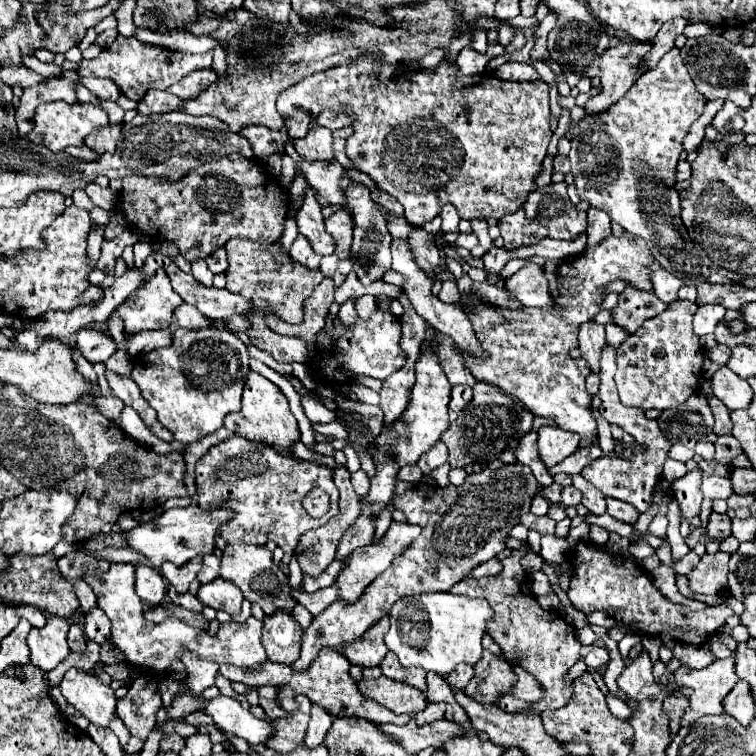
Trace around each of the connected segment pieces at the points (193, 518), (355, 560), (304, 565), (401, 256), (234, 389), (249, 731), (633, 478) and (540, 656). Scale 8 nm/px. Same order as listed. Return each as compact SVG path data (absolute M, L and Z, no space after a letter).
M190 504L186 508L170 508L156 520L128 530L126 540L128 540L128 546L142 552L148 558L150 566L154 566L154 568L160 568L160 564L164 560L170 560L176 566L182 566L184 562L188 562L194 556L214 554L214 550L216 550L214 540L216 540L216 536L220 536L220 528L226 522L230 522L232 518L234 518L234 510L230 510L226 506L216 508L212 512L198 508L198 504Z
M392 522L390 528L386 530L386 534L378 540L378 542L372 542L364 548L356 548L356 552L352 552L348 558L346 558L346 568L338 574L338 586L340 586L340 598L348 598L348 602L352 600L358 600L358 596L364 592L364 588L376 578L380 576L396 556L400 556L408 544L412 544L418 536L420 536L422 528L416 526L416 524L408 524L408 522Z
M336 466L336 470L332 470L332 478L334 478L334 484L338 486L338 492L340 492L340 510L338 510L338 514L332 516L324 526L308 530L304 536L300 536L300 542L294 550L294 556L298 558L298 564L300 564L302 572L312 576L312 578L318 578L328 568L328 564L336 558L336 550L338 550L338 544L340 544L342 536L350 530L350 526L354 524L354 520L360 516L360 510L362 510L360 498L356 496L354 488L350 484L350 472L344 466Z
M392 240L392 270L396 270L396 272L400 272L402 276L406 276L406 282L402 284L402 286L404 286L404 292L406 292L406 296L410 298L414 310L416 310L430 326L434 326L436 330L448 334L448 336L456 342L456 346L458 346L460 350L464 350L464 352L468 352L468 354L472 354L472 356L476 356L476 358L484 358L484 356L486 356L486 352L480 348L480 342L478 342L476 336L474 336L470 318L464 314L464 310L460 308L460 304L444 304L444 302L440 302L438 298L432 296L432 292L430 292L430 288L432 288L432 278L428 278L424 272L420 272L420 268L418 268L416 262L412 260L412 254L408 252L408 244L396 244L396 240Z
M180 328L174 332L174 344L168 346L166 364L154 364L150 358L164 356L150 352L134 358L130 378L140 386L142 396L158 412L158 420L172 432L174 440L182 444L198 442L222 428L226 414L240 410L250 366L246 346L236 334L222 328Z
M218 696L210 700L204 710L214 718L214 724L218 728L228 734L240 736L250 744L266 744L274 734L274 726L270 720L260 720L252 716L234 698Z
M604 346L602 350L602 360L600 360L600 414L610 422L610 424L619 425L624 432L634 436L636 442L646 446L646 452L636 452L630 460L624 458L610 458L610 456L600 456L596 460L592 460L584 470L582 476L586 476L586 480L590 484L594 484L604 496L616 498L616 500L624 500L632 506L638 508L638 512L646 512L650 502L652 502L652 494L660 482L662 476L662 466L668 458L668 450L670 450L670 442L662 436L656 420L648 420L644 416L644 412L624 406L618 398L616 392L616 384L614 384L614 374L616 374L616 348L612 346Z
M528 542L522 544L520 550L512 550L508 558L502 562L502 572L496 576L486 576L480 580L460 580L450 588L452 594L464 594L470 598L486 598L492 608L496 610L496 620L488 624L488 634L494 638L494 642L502 648L504 658L510 664L518 664L524 670L532 672L540 684L544 684L544 700L536 704L536 708L530 708L530 712L544 712L544 710L556 710L572 698L572 682L566 682L568 670L580 660L580 642L576 638L576 632L572 626L552 614L546 614L546 610L538 604L538 600L532 596L528 588L528 578L524 574L524 568L520 560L530 552Z

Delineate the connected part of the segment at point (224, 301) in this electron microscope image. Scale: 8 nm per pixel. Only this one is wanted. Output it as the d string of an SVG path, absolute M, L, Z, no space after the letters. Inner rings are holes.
M150 254L144 264L144 280L148 280L154 274L154 264L162 268L170 282L172 288L182 296L184 302L200 308L204 316L222 322L228 316L250 316L254 304L246 300L240 294L228 292L228 290L218 290L218 288L206 288L200 282L196 282L190 274L182 272L170 258L156 254Z

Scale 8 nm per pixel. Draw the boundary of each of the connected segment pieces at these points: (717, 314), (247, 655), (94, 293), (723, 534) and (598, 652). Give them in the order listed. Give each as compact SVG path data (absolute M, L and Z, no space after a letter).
M710 304L698 306L698 310L696 310L696 314L694 314L694 320L692 320L694 332L696 332L698 336L712 334L712 332L714 332L714 326L724 318L724 312L726 312L726 310L720 308L720 306L710 306Z
M110 562L110 568L106 574L94 578L86 576L84 580L92 586L98 606L106 612L106 616L112 622L112 636L110 642L122 650L126 656L126 664L140 672L152 672L156 676L146 676L150 680L160 680L170 670L170 664L180 660L184 652L196 654L200 660L210 660L216 664L234 664L246 670L258 670L266 662L266 652L260 644L260 630L262 622L250 616L244 624L238 622L226 622L220 624L220 630L216 636L210 636L204 630L196 630L186 626L184 622L176 618L168 617L159 624L148 622L144 618L144 606L134 590L134 564L116 564Z
M96 284L96 286L90 286L84 294L82 294L82 304L94 304L94 302L100 302L104 298L104 290Z
M712 512L706 530L708 530L710 538L728 538L730 536L730 518L728 518L728 514Z
M596 648L596 650L592 650L592 652L584 658L584 662L586 662L588 670L606 666L606 664L608 664L608 652L606 652L606 648Z

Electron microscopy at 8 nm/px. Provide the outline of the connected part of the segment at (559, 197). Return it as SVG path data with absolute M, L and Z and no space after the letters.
M552 184L544 190L530 192L522 206L526 216L540 220L554 240L576 240L586 232L586 212L580 212L568 198L566 184Z

